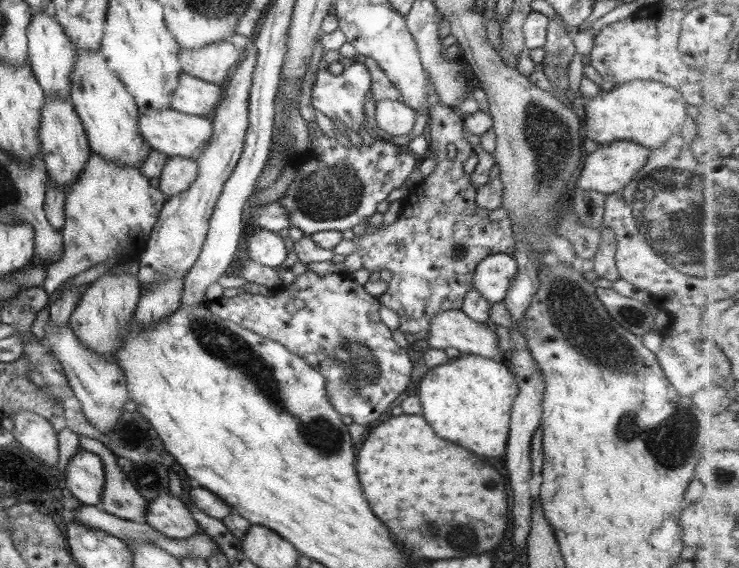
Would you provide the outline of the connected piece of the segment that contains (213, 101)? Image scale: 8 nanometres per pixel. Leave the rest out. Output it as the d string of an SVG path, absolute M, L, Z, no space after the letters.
M182 73L170 108L183 114L211 118L221 103L224 87L204 82L191 74Z

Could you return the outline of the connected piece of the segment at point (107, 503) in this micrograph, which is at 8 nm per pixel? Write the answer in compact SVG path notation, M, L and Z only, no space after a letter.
M86 435L79 436L79 446L99 456L104 463L105 485L99 508L108 514L113 514L127 521L144 522L147 513L147 500L138 492L138 489L130 482L127 475L122 472L117 463L118 457L104 443Z

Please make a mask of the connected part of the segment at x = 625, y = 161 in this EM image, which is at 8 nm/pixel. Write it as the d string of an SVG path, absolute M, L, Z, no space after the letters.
M615 141L586 156L585 165L576 182L577 190L592 190L600 194L614 195L622 191L648 163L650 149L629 141Z

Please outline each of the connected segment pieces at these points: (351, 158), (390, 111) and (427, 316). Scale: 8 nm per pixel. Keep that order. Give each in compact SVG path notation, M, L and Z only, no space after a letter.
M308 123L308 141L310 147L302 155L297 155L292 166L297 172L293 183L288 187L286 195L278 202L291 218L292 227L299 228L309 236L318 231L352 230L354 226L365 223L366 219L376 211L376 205L384 202L395 189L405 186L408 176L420 164L421 158L410 152L408 146L395 146L383 140L375 141L371 146L361 144L360 148L353 146L345 148L336 139L328 139L318 124Z
M376 101L377 127L390 136L402 136L412 133L416 122L416 111L411 110L402 101Z
M441 103L430 108L430 146L428 153L434 153L434 172L410 189L402 199L403 213L392 225L382 226L372 234L361 237L356 252L363 260L363 267L369 271L390 270L392 279L389 289L378 299L399 314L400 330L411 339L427 339L432 318L444 310L461 308L464 295L474 288L473 278L476 267L482 260L499 253L510 256L515 252L516 238L511 229L509 217L500 221L490 221L475 212L477 190L471 184L470 176L464 173L463 164L470 155L472 147L462 139L464 124L457 112L444 107Z

